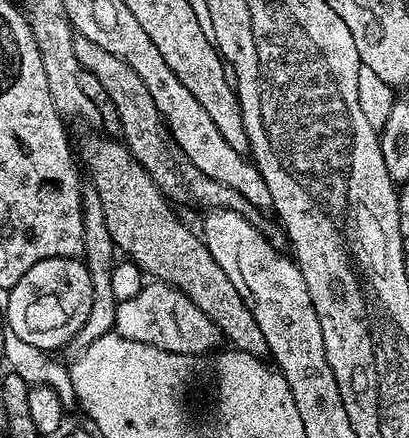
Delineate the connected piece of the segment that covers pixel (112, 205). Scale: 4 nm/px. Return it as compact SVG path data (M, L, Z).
M89 135L87 136L81 143L81 151L79 147L79 159L82 163L82 166L85 167L89 171L89 183L90 186L95 188L99 195L99 199L101 199L101 207L103 207L103 215L104 215L104 223L107 225L107 229L109 229L109 235L112 237L113 244L116 248L123 254L123 252L132 262L137 264L139 268L141 268L148 276L155 278L158 281L164 281L164 283L168 283L183 292L184 295L189 297L191 302L195 303L203 313L209 316L215 324L218 325L218 328L221 330L222 336L226 339L226 342L230 344L230 346L236 350L245 353L249 353L251 356L255 356L257 358L266 358L269 355L269 346L266 343L266 338L263 337L263 333L260 332L259 325L256 324L256 320L254 314L251 313L249 306L247 306L246 301L243 297L239 295L239 291L235 289L235 285L232 284L230 280L228 280L226 273L224 273L223 269L221 269L218 265L218 262L215 261L213 256L210 253L210 250L207 249L204 240L193 230L193 232L177 217L176 213L173 211L172 207L169 205L170 200L162 194L161 190L158 189L158 186L155 185L154 179L150 177L145 169L137 161L135 161L133 154L130 153L128 147L121 142L120 140L115 139L115 141L111 139L107 139L105 137L99 137L97 135Z

